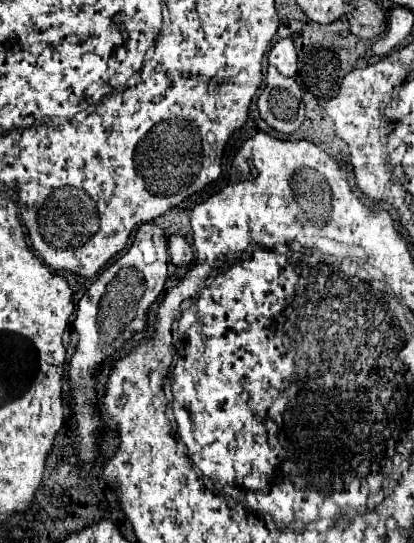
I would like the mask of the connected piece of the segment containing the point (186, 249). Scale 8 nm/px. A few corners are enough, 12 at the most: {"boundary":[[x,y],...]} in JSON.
{"boundary":[[178,234],[168,238],[170,262],[190,266],[194,252]]}

